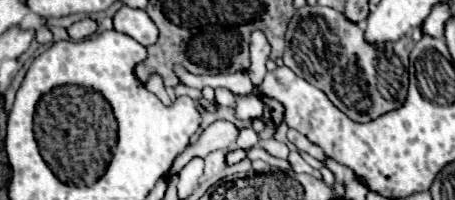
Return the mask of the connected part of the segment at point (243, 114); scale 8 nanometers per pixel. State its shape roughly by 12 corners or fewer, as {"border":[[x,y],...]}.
{"border":[[237,98],[237,118],[261,118],[265,102],[261,98]]}

